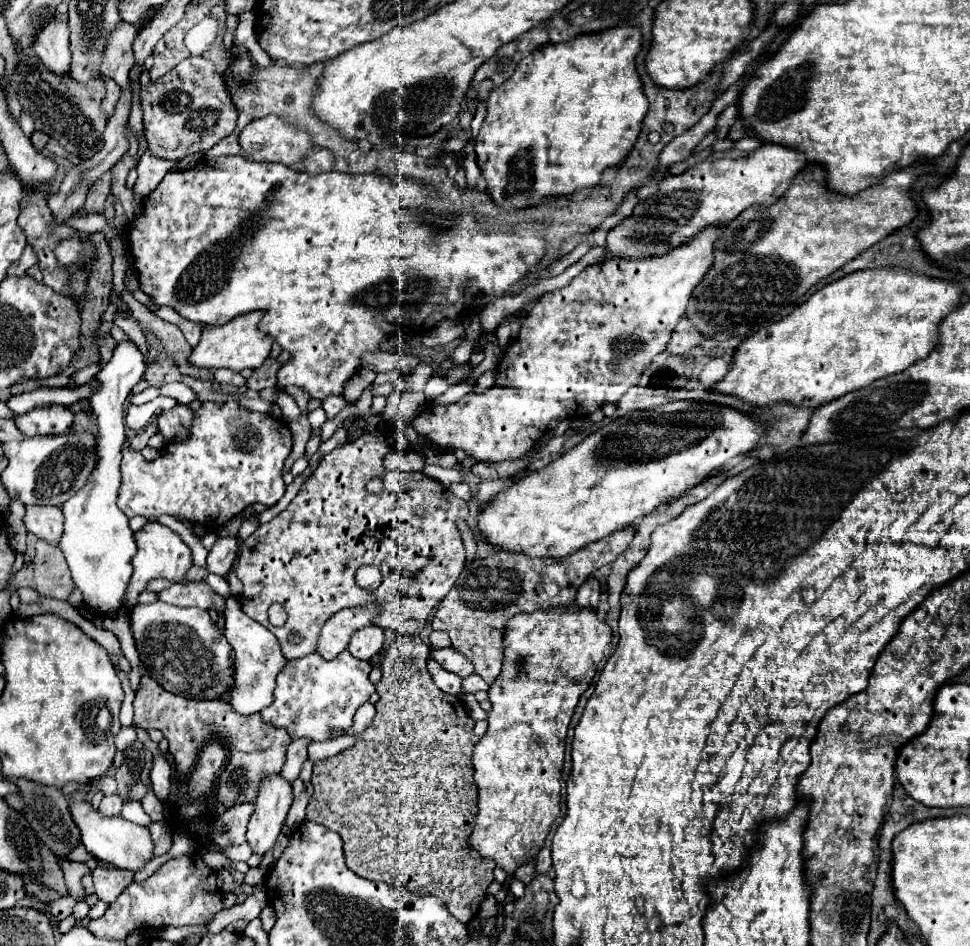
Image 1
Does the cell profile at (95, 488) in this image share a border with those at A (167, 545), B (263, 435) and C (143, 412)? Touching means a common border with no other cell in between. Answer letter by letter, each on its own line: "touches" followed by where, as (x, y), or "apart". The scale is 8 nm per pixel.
A: touches (134, 556)
B: touches (120, 482)
C: touches (124, 414)

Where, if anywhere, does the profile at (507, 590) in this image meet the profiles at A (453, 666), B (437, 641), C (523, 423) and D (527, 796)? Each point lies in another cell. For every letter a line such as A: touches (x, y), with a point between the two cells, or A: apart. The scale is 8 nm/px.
A: touches (464, 657)
B: touches (445, 632)
C: apart
D: touches (506, 630)

